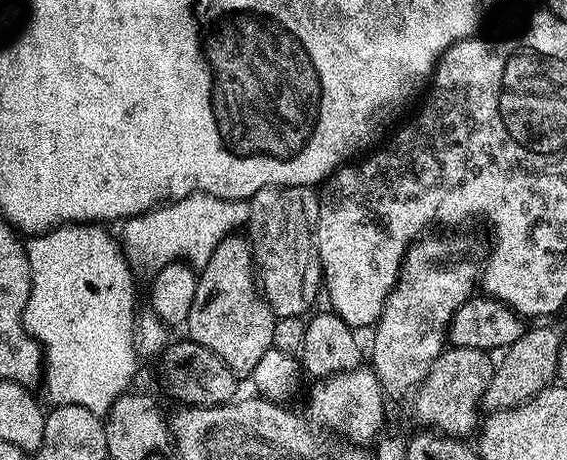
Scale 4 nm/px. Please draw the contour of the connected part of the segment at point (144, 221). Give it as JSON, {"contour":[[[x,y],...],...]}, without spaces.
{"contour":[[[190,194],[187,198],[159,204],[145,214],[125,219],[120,233],[124,253],[135,267],[157,272],[173,262],[183,261],[195,268],[208,264],[216,244],[250,221],[250,203],[240,198],[217,198],[211,194]]]}

